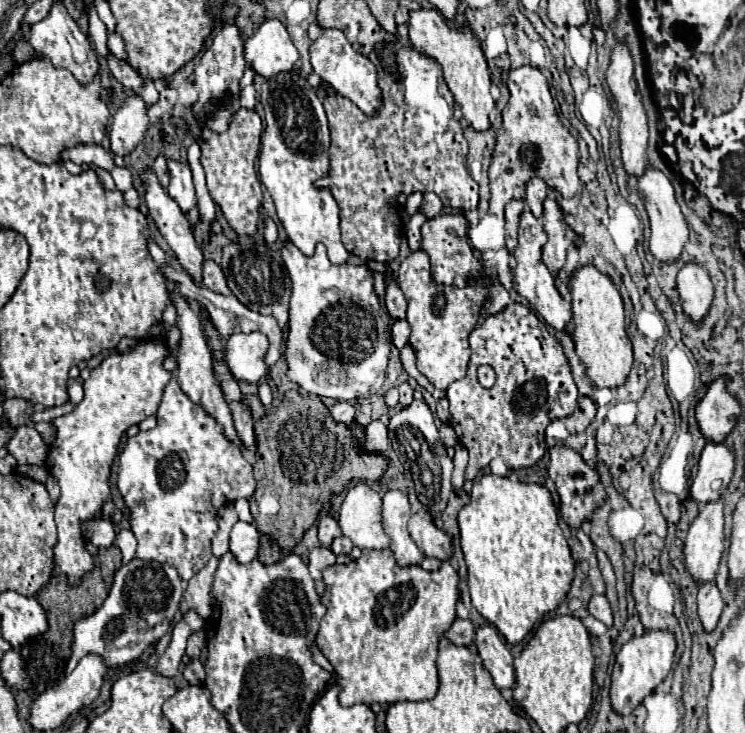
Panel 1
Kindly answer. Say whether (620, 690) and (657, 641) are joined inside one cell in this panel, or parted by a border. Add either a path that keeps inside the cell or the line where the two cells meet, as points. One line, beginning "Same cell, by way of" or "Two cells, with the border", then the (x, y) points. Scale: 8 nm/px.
Same cell, by way of (628, 689)

